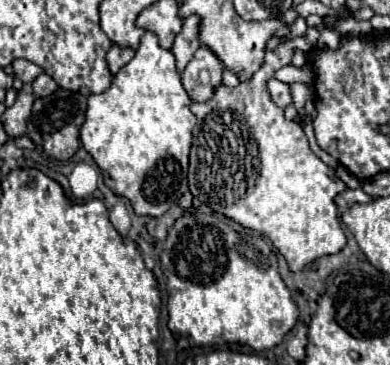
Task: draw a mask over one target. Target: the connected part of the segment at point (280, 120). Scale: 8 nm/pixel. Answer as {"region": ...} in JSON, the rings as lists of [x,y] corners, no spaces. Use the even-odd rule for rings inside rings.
{"region":[[[308,28],[304,36],[292,38],[288,42],[278,44],[276,50],[266,52],[264,64],[260,70],[246,82],[240,82],[236,88],[218,86],[214,96],[202,104],[194,102],[192,112],[198,118],[194,126],[194,142],[190,150],[190,172],[188,184],[190,192],[204,204],[208,204],[214,212],[220,212],[234,222],[256,230],[272,240],[278,252],[286,258],[292,272],[302,270],[306,264],[316,258],[338,254],[346,246],[346,236],[338,220],[338,208],[334,198],[346,190],[346,184],[334,174],[330,166],[326,166],[308,146],[308,138],[304,130],[294,120],[284,118],[284,110],[278,108],[268,96],[266,82],[274,76],[274,72],[286,64],[290,64],[294,50],[308,52],[318,44],[320,32],[316,28]]]}

